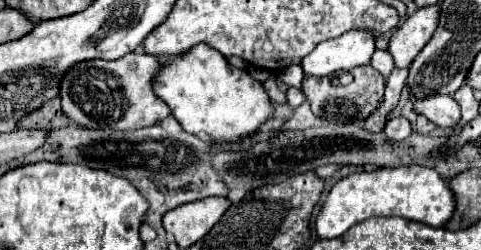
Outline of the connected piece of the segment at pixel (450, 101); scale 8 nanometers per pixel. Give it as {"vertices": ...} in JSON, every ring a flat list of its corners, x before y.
{"vertices":[[432,96,430,100,418,100,416,110,440,128,454,128,454,124,460,122,460,106,452,96]]}

